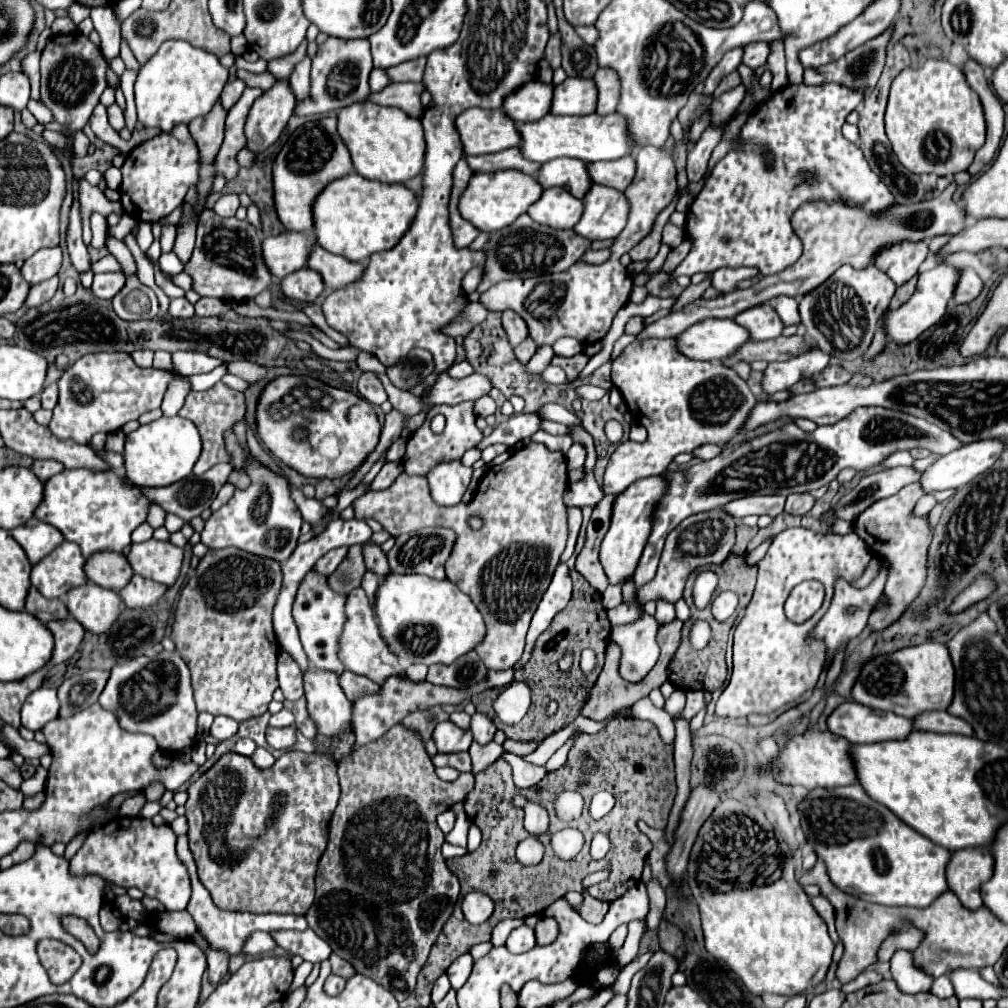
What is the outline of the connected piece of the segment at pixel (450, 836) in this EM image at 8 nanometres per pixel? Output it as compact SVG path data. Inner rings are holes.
M462 804L452 806L452 808L454 808L456 814L458 814L456 826L454 826L444 838L446 838L446 842L450 842L450 844L454 844L454 846L466 846L466 834L468 834L470 820L466 818L466 814L464 814L464 810L462 810Z

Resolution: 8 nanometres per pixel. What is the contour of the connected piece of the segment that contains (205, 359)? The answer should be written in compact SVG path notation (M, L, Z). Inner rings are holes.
M174 352L172 360L174 360L176 370L182 372L184 376L204 374L204 372L210 372L222 364L218 358L212 358L204 352Z

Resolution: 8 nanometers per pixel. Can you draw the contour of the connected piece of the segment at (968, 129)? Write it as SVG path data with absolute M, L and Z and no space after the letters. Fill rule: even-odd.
M926 60L920 68L902 70L890 86L884 122L894 154L914 174L950 178L972 164L976 150L986 140L980 98L968 86L962 70L948 60Z

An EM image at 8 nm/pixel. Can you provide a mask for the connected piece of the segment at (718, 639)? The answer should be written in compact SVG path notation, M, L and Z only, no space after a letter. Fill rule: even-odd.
M698 570L692 572L690 578L688 578L688 582L686 582L684 600L688 600L688 606L690 606L690 610L692 610L692 618L690 618L688 622L684 622L684 628L682 628L682 646L678 648L678 652L676 652L674 660L672 660L672 664L668 666L668 672L672 672L672 674L670 674L670 676L672 676L672 682L674 682L678 688L694 690L694 688L702 688L702 684L704 684L706 690L714 692L714 690L722 688L722 684L724 684L724 680L726 680L726 660L724 660L724 656L726 656L726 642L728 642L730 628L734 626L734 620L736 620L738 614L730 616L726 622L716 622L714 616L712 616L712 612L710 612L710 606L706 606L704 610L698 610L698 608L694 606L694 600L692 600L692 588L694 588L694 580L696 580L698 574L700 574ZM696 620L706 620L706 622L712 626L712 640L708 642L708 646L706 646L704 650L694 650L694 648L690 646L690 642L688 642L688 632L690 632L690 628L692 628L692 624L694 624Z

